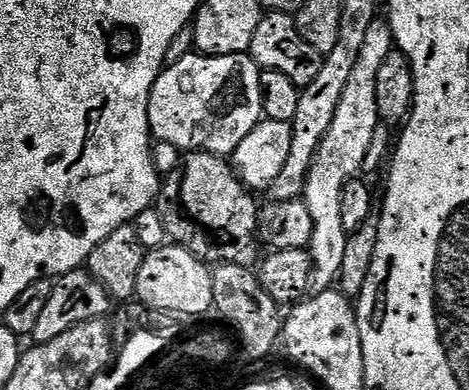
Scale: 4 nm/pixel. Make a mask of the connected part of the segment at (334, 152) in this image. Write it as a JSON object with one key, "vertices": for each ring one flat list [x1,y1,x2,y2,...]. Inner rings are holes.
{"vertices":[[381,17,375,18,367,29,362,52,351,69,332,121,326,126,321,148,317,151,317,160,309,163,309,177,305,181,303,201,313,215,313,236,307,250,313,261,312,282,317,285,336,284,341,274,348,234,340,216,340,199,343,197,345,183,358,174,361,162,369,155,369,146,375,139,377,129,381,127,375,81,378,80,380,66,392,54,394,45,393,31,388,22]]}

